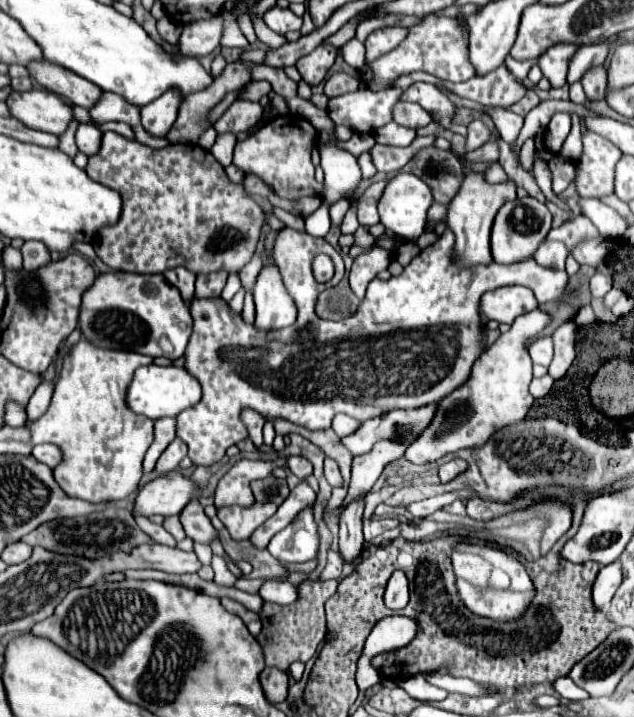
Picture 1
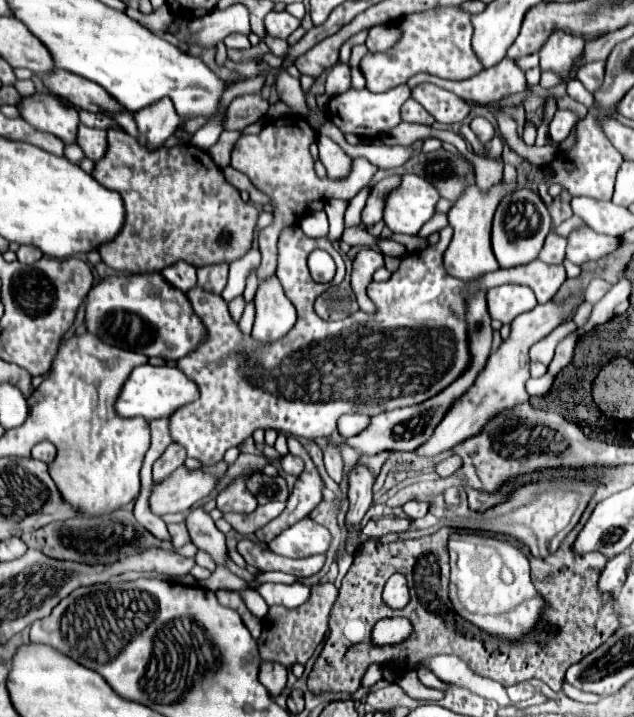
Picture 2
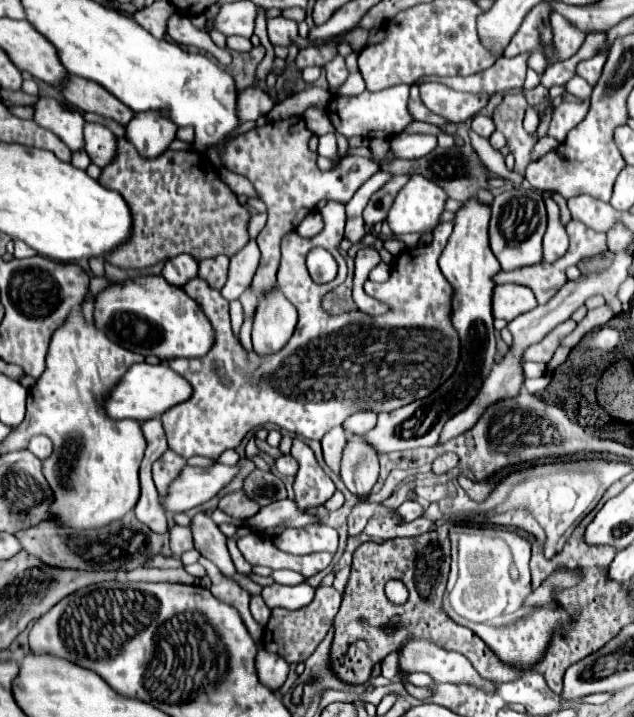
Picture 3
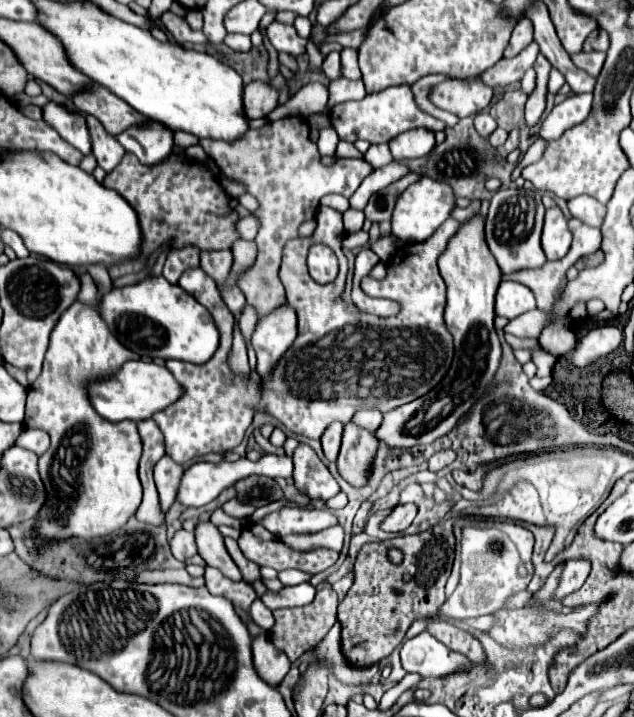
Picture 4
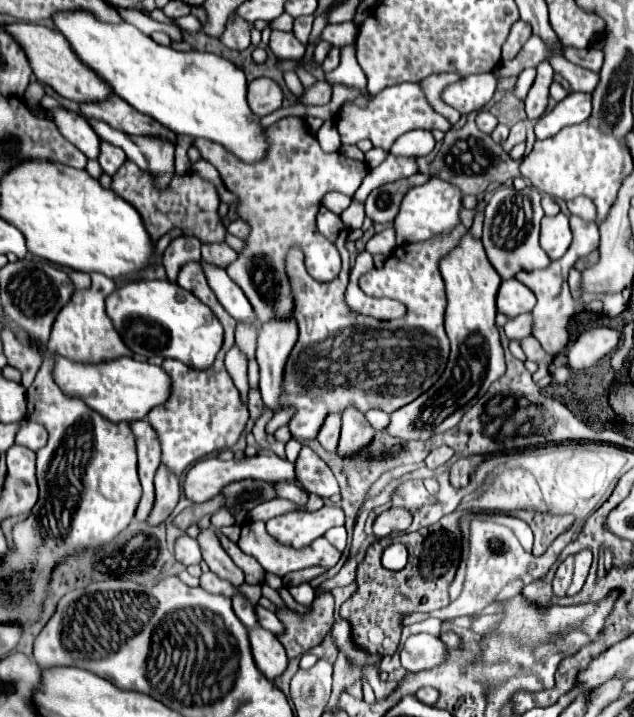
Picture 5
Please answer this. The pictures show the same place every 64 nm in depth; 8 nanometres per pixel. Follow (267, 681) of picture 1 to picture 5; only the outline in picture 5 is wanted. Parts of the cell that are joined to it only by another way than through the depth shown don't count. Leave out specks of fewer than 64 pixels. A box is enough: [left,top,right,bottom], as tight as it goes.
[248,626,288,680]

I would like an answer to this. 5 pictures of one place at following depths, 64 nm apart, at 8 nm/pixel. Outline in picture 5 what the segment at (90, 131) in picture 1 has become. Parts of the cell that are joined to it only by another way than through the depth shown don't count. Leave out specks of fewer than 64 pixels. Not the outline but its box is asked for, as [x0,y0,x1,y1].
[98,142,126,176]

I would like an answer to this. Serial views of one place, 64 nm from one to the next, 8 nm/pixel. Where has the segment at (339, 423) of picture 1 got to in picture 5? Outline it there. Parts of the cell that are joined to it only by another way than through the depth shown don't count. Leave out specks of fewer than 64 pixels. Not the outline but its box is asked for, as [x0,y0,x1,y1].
[366,410,390,430]

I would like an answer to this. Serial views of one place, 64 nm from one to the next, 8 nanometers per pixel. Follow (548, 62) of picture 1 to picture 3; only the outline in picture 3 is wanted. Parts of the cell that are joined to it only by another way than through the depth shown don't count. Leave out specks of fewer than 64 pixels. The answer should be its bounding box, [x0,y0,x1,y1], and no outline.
[544,12,586,64]

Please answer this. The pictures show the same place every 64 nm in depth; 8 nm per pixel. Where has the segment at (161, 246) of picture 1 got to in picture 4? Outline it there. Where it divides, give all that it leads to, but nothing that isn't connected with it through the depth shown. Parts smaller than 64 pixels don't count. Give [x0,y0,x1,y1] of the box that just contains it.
[104,152,238,258]

